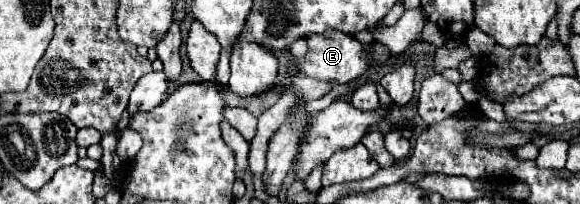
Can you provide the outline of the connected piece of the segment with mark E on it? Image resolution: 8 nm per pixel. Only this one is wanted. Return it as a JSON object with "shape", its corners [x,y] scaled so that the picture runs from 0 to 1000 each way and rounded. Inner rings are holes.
{"shape":[[[569,152],[559,172],[528,172],[531,260],[517,289],[517,338],[528,377],[548,397],[569,397],[576,417],[603,407],[624,358],[631,358],[631,289],[624,289],[624,211],[617,211],[607,172]]]}

